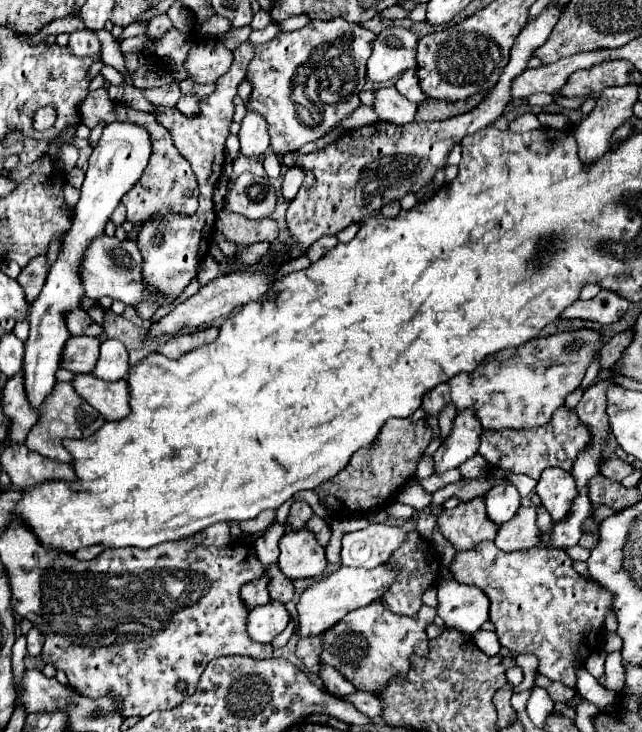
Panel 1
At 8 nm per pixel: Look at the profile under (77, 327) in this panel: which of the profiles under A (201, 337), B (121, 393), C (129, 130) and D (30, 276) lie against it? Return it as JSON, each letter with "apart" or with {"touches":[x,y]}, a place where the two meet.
{"A":"apart","B":"apart","C":{"touches":[66,318]},"D":"apart"}

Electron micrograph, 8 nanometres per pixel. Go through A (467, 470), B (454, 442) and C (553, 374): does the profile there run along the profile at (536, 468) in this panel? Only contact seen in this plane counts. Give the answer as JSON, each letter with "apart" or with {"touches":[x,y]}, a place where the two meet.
{"A":{"touches":[486,460]},"B":{"touches":[479,442]},"C":{"touches":[527,427]}}

